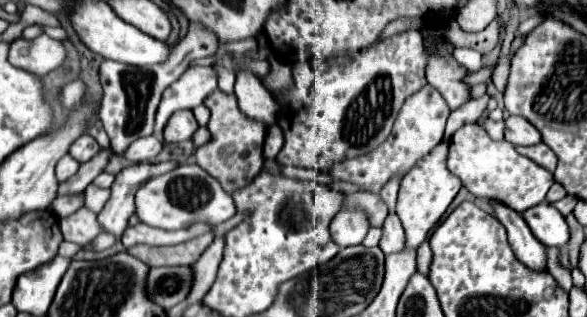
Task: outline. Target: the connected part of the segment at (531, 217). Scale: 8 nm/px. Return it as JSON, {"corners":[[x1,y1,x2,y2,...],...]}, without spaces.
{"corners":[[547,202,529,208,527,212,523,212,523,218,529,224,531,232,537,236,537,240,545,246,561,248,571,238,571,230,565,216]]}

